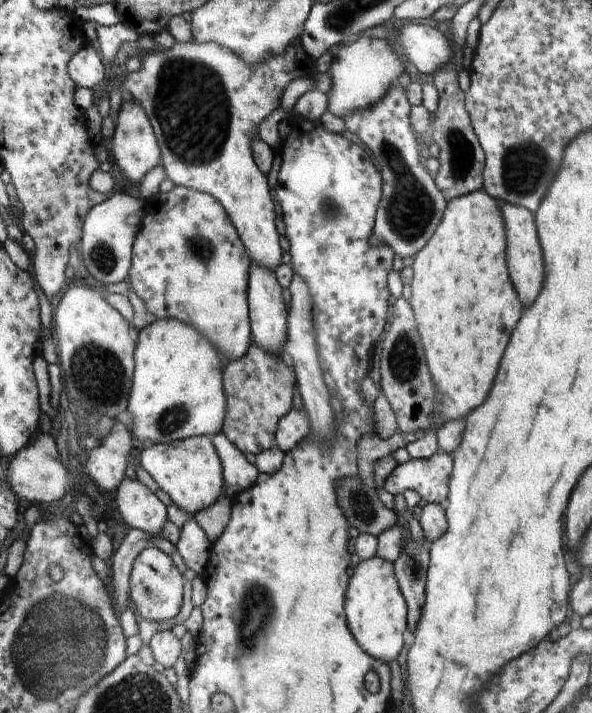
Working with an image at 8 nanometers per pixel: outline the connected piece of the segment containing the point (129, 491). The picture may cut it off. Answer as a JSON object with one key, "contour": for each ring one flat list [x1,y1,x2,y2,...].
{"contour":[[125,477,117,488,117,505,124,522,132,529,140,529,150,537,164,528,168,514,156,493,138,478]]}

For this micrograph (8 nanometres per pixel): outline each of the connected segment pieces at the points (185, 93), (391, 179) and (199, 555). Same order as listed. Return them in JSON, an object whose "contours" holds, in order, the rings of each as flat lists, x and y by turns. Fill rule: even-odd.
{"contours":[[[301,40,292,42,284,54,268,56,254,66,246,64,238,54,222,48,214,42,176,41,168,49,157,47,144,52,138,71,127,72,122,87,140,102,160,146,162,166,166,178,175,186,182,186,211,194,229,215,251,262,274,271,282,262,280,235,276,229,274,208,265,175,256,166,250,144,259,138,260,124,280,107,280,99,287,86,296,78,314,77,318,63,303,48]],[[394,84,382,102,376,102,366,110,356,110,350,114,350,118,344,118,345,130,354,132,372,152,375,166,382,177,382,198,376,210,372,246,388,244,394,256,402,260,420,252,420,248,434,234,434,228,440,224,447,207,447,200,420,160,418,142,410,126,412,107,400,84]],[[193,517,180,526,180,538,176,542,187,568,201,575,204,571,213,543],[190,519,190,520,189,520]]]}

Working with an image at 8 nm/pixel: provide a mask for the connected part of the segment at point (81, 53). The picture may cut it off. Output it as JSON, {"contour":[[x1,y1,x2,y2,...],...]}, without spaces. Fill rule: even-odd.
{"contour":[[88,43,70,58,68,74,78,88,94,88,104,80,103,63,98,51]]}

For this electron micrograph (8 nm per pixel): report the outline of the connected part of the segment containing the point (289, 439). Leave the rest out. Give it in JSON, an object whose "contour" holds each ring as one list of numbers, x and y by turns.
{"contour":[[293,408,278,422,276,434,274,434,275,446,282,452,290,452,294,446,304,441,311,434,310,422,304,408]]}

